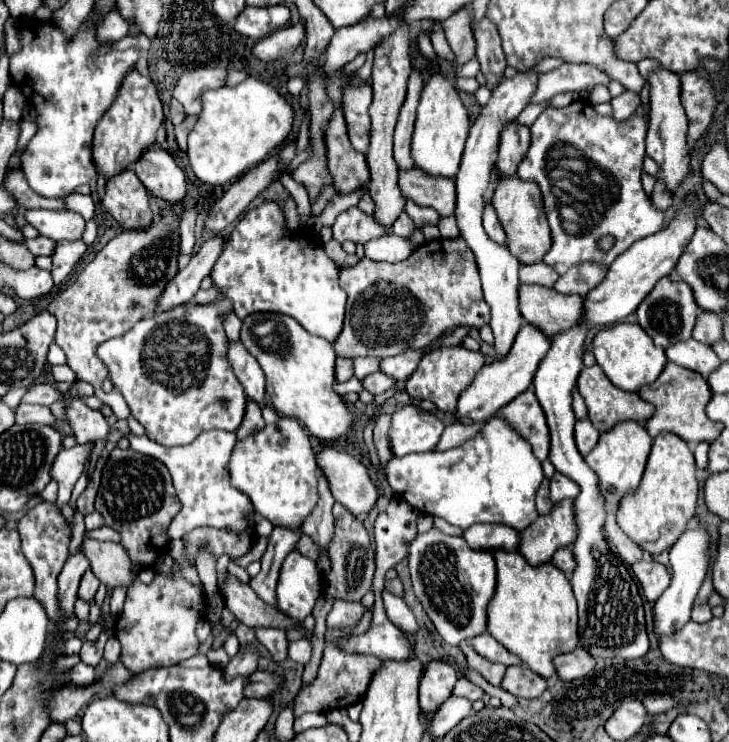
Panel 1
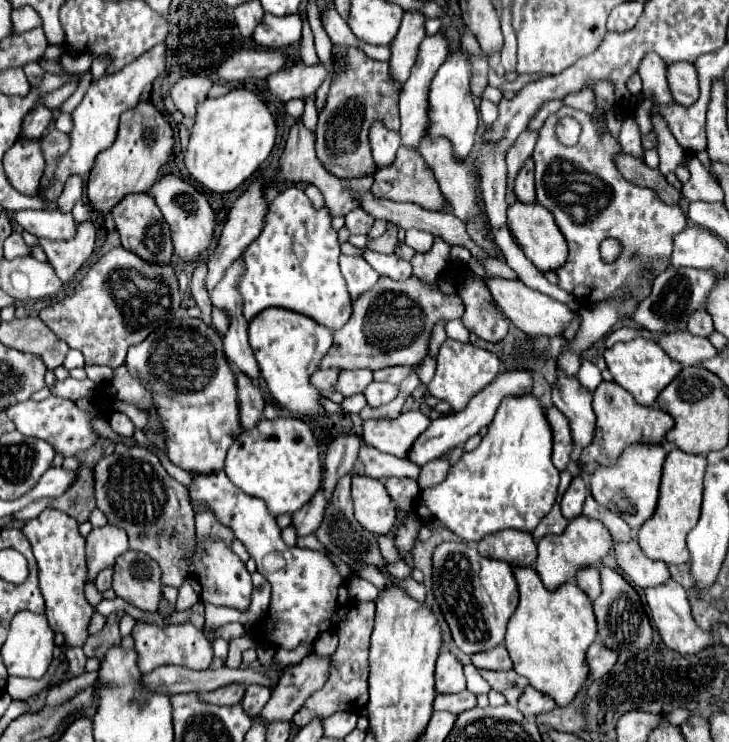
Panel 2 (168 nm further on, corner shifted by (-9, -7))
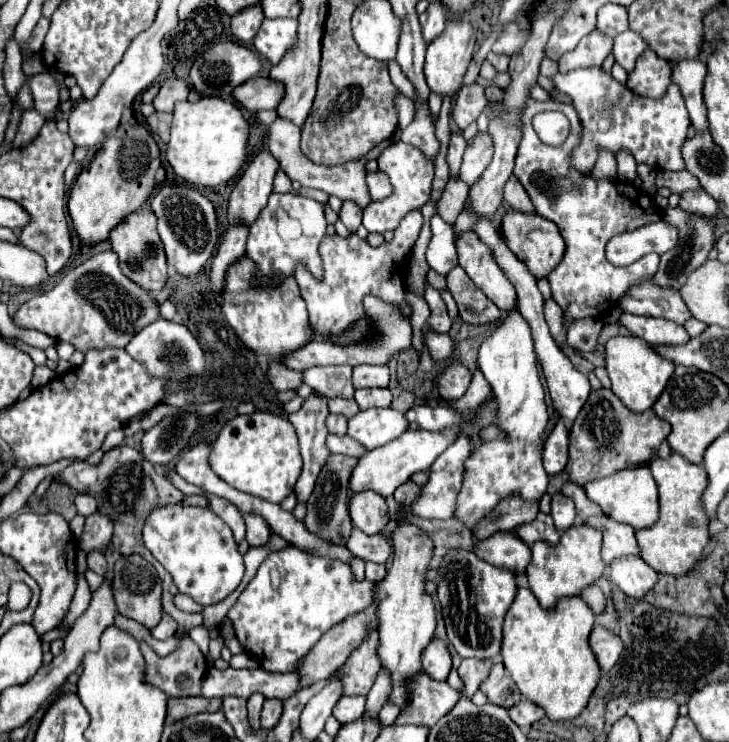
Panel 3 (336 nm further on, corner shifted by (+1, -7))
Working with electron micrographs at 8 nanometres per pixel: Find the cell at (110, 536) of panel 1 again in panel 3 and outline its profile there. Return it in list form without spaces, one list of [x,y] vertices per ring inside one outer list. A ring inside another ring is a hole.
[[[94,512],[86,518],[86,526],[80,538],[80,548],[84,552],[90,552],[92,548],[100,548],[106,550],[110,538],[112,538],[112,520],[108,516],[104,516],[102,512]]]

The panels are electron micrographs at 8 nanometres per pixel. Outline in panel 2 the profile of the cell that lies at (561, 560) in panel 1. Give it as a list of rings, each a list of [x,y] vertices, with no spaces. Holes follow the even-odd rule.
[[[588,566],[588,568],[582,568],[578,574],[576,574],[576,584],[594,600],[600,592],[600,576],[598,576],[598,570],[594,566]]]

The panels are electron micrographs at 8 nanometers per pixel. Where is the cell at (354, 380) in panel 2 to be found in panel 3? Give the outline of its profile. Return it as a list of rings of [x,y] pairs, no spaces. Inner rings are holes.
[[[322,366],[322,368],[306,368],[302,370],[302,380],[312,390],[324,392],[328,398],[352,398],[352,366]]]

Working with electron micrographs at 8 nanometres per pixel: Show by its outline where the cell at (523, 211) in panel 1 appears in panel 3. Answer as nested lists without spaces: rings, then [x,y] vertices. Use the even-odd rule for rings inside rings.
[[[508,210],[502,220],[502,236],[506,246],[516,254],[516,258],[526,264],[526,268],[536,278],[546,278],[562,260],[564,256],[564,238],[560,236],[554,222],[544,220],[538,214],[522,214],[516,210]]]

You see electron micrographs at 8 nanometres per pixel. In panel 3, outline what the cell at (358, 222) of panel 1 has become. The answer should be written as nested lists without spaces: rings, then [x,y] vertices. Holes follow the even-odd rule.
[[[350,200],[344,202],[344,206],[342,206],[342,210],[340,210],[340,220],[344,222],[344,226],[346,226],[350,232],[356,232],[358,226],[362,224],[360,212],[362,212],[362,208],[360,208],[358,204],[354,204],[354,202],[350,202]]]

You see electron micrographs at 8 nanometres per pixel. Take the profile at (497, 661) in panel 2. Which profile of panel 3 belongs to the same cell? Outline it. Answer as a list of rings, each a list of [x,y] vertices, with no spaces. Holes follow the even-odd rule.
[[[468,658],[462,660],[462,664],[458,666],[458,676],[464,684],[462,696],[472,698],[480,688],[480,684],[488,678],[490,668],[492,668],[492,660],[468,660]]]

